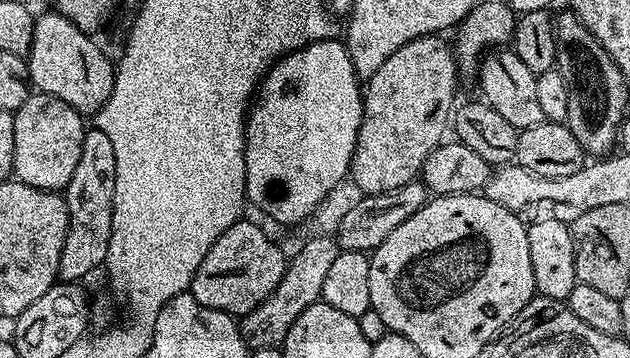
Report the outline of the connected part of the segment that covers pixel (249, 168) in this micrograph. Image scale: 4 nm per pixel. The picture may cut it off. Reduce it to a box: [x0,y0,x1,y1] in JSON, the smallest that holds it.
[244,39,364,225]

